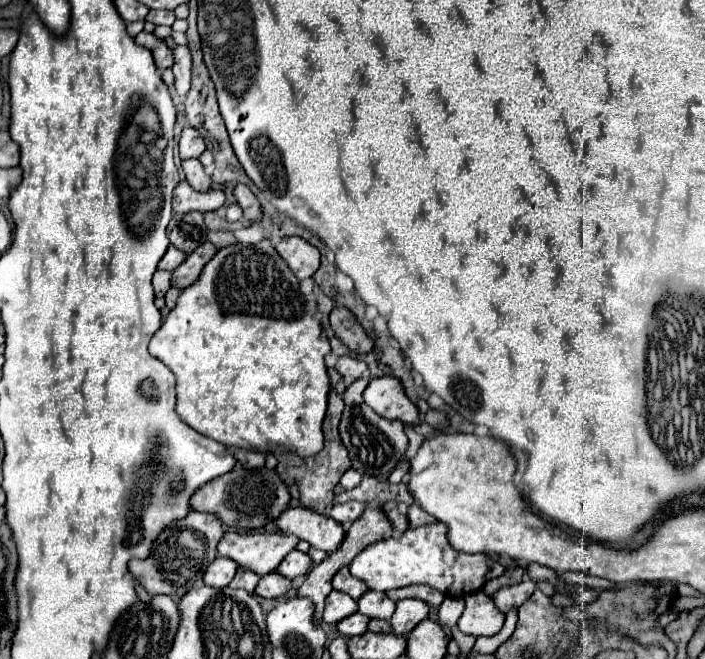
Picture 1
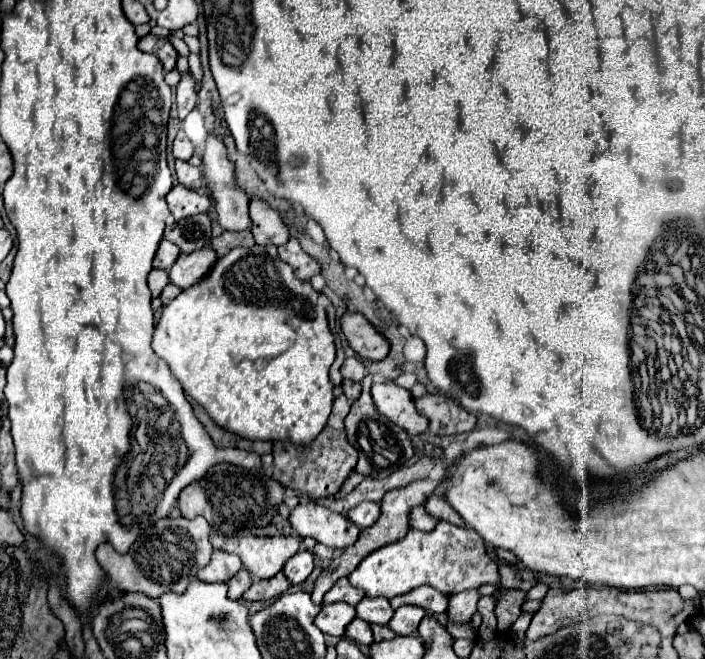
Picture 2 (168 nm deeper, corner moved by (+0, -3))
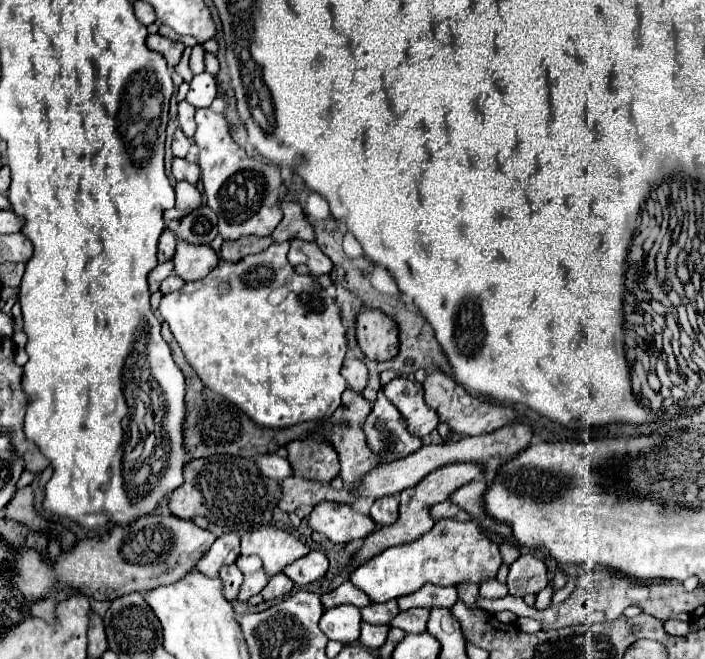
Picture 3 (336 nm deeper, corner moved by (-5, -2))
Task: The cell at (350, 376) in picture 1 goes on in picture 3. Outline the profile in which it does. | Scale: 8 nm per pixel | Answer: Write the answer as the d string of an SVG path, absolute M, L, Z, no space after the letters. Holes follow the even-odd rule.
M345 359L341 375L347 381L347 387L353 389L355 393L361 393L367 385L367 367L359 359Z

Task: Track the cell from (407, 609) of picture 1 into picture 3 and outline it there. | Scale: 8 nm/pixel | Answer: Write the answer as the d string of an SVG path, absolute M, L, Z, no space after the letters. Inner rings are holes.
M409 609L399 613L391 621L391 627L399 627L405 633L423 633L427 631L427 619L429 619L429 609Z

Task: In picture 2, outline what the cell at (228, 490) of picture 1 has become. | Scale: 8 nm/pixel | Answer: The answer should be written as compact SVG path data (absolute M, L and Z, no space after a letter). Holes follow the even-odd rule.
M218 464L206 478L200 482L192 482L182 490L178 498L178 508L184 518L204 516L210 526L220 534L236 534L244 528L260 528L268 526L272 518L278 514L278 506L282 504L284 488L256 470L240 470L232 464Z

